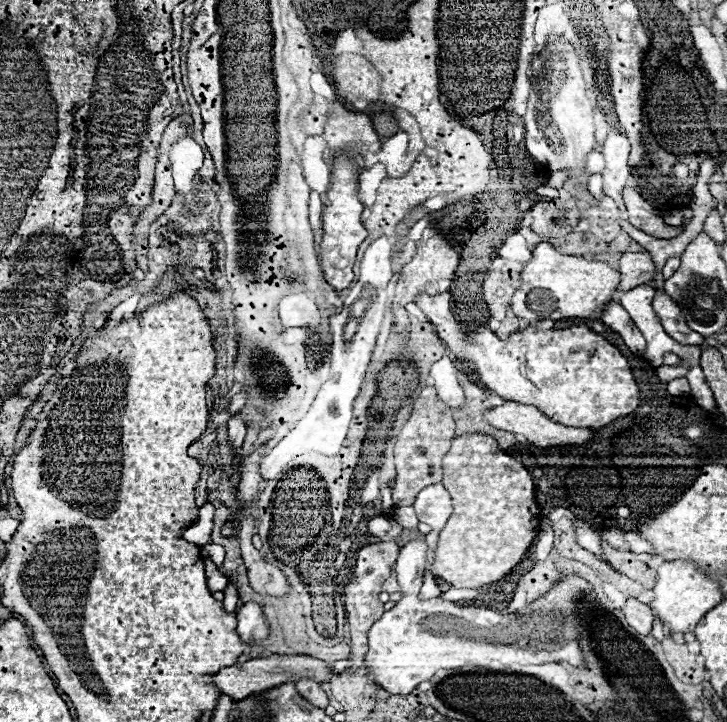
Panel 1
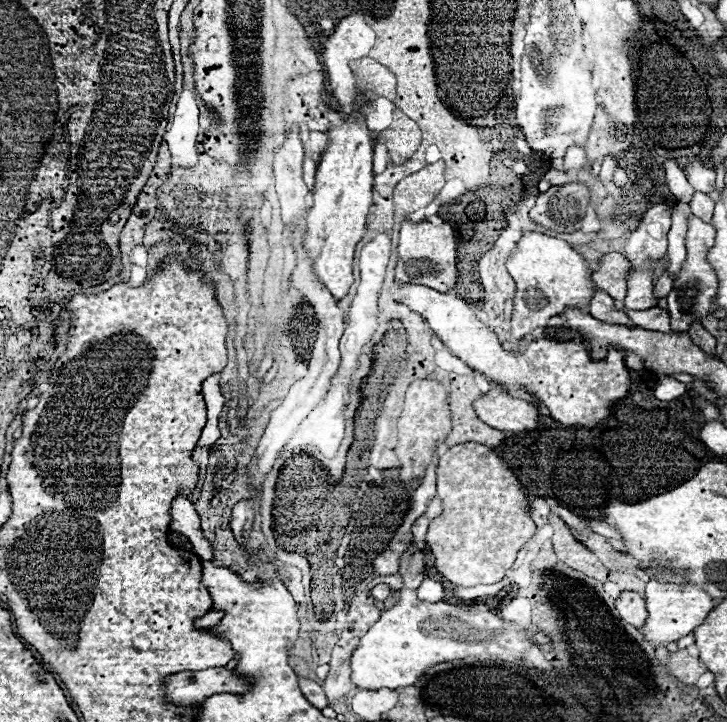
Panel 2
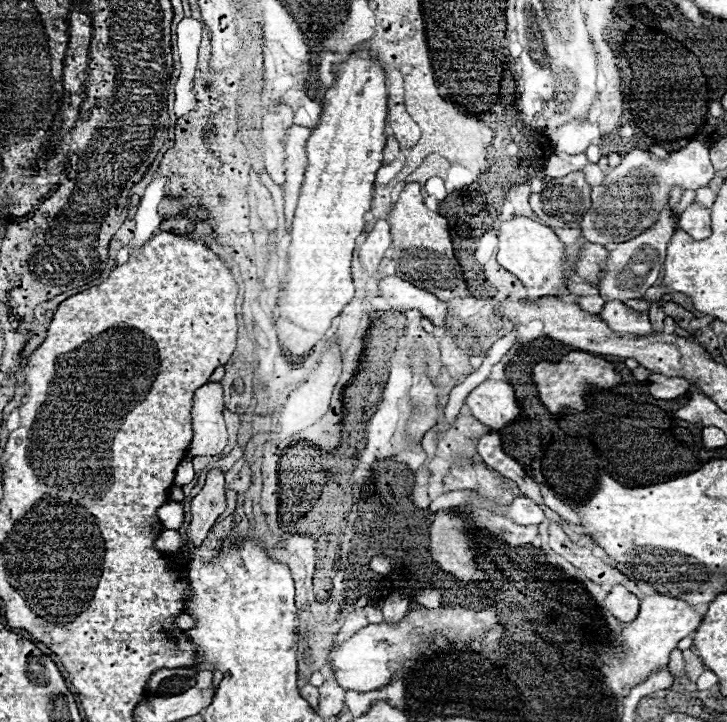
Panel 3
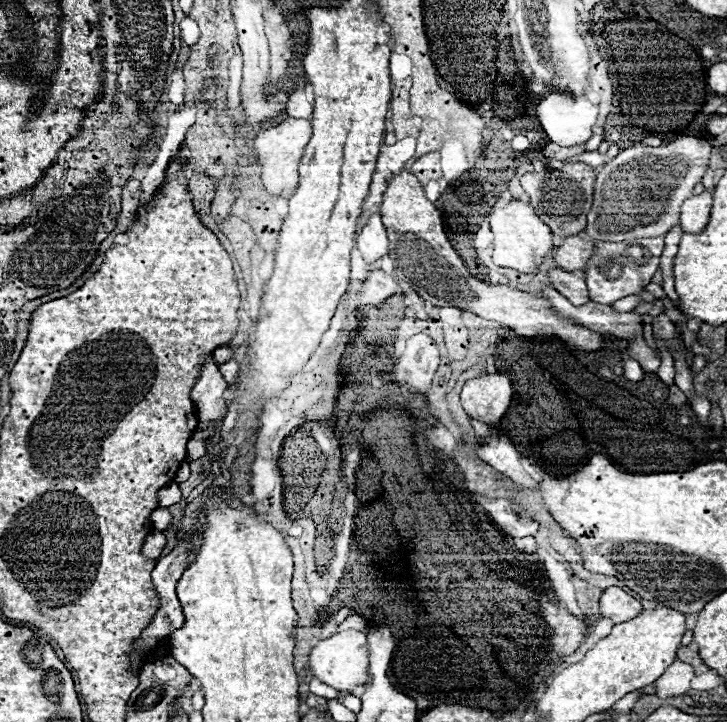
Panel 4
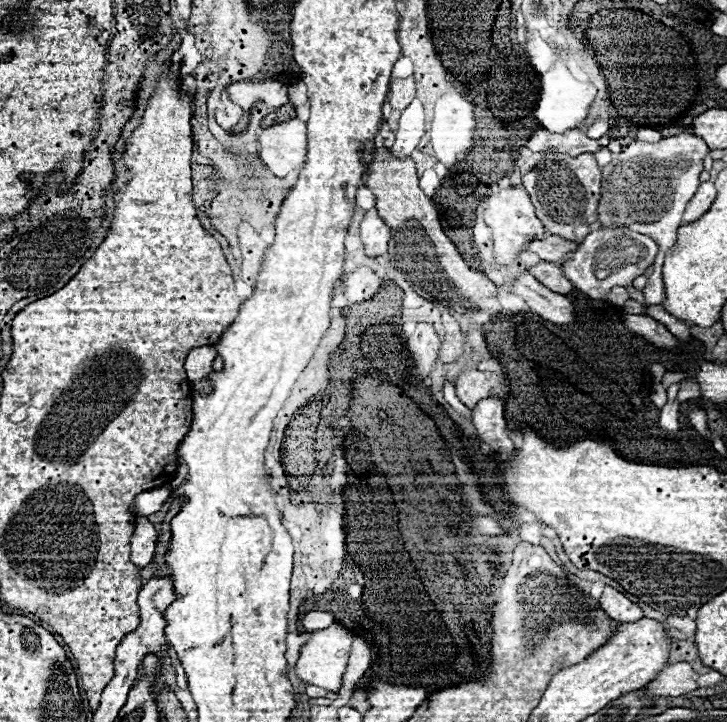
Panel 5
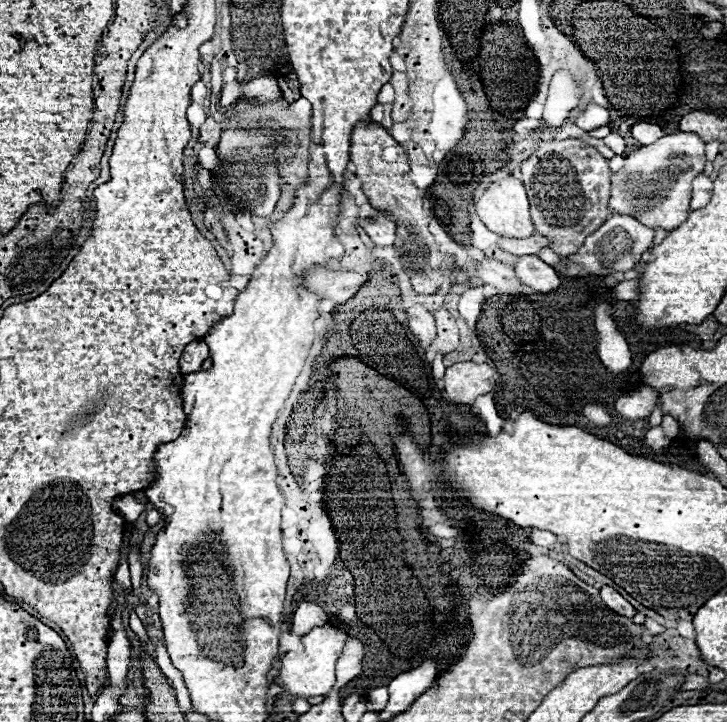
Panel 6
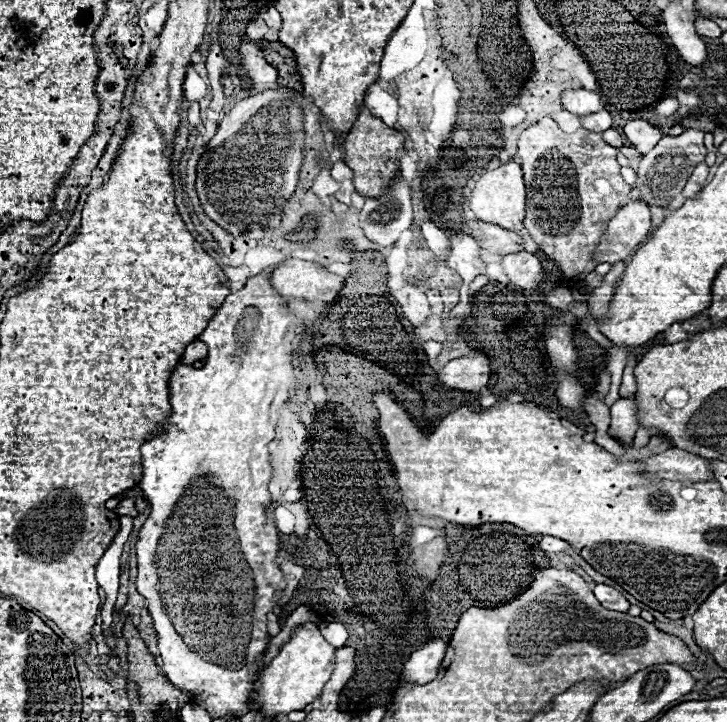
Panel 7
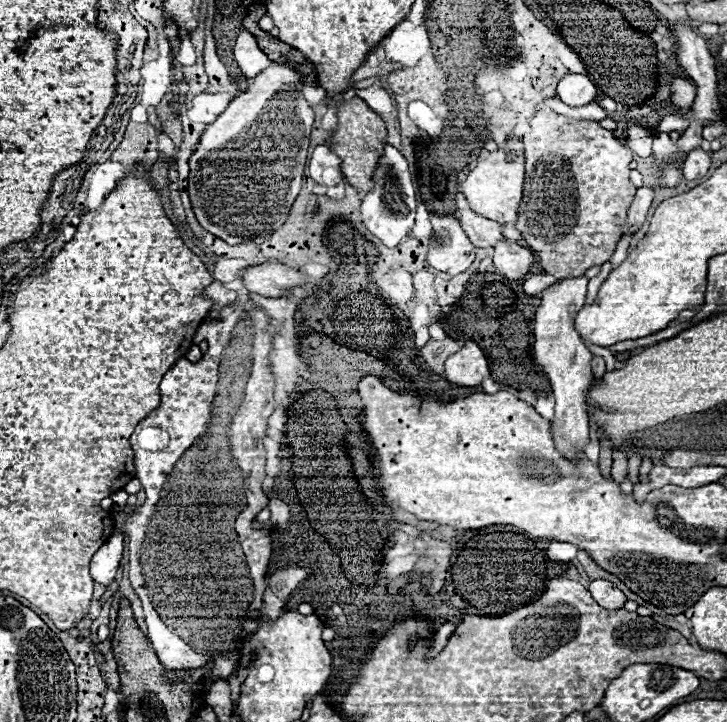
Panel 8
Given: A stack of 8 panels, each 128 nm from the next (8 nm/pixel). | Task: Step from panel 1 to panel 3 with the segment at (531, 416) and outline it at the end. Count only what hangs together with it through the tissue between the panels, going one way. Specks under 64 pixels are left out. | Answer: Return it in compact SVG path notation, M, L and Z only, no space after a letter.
M484 380L468 394L466 406L470 408L472 416L490 430L504 428L520 414L514 390L506 380Z

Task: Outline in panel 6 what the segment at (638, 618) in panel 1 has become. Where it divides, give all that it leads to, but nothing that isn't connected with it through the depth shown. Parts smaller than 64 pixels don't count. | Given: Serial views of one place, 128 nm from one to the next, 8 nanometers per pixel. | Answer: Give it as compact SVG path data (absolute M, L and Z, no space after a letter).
M602 586L602 588L600 588L600 598L604 600L604 604L606 604L608 608L612 608L614 612L618 612L618 614L622 614L622 616L632 618L634 612L636 612L636 608L634 608L626 598L622 598L614 588L610 588L610 586Z

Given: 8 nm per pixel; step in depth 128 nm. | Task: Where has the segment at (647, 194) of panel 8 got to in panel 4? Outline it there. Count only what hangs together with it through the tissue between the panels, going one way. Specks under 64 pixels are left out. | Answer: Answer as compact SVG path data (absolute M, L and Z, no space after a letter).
M632 238L622 242L596 242L594 256L588 260L584 280L588 284L590 300L600 304L612 304L630 294L638 294L652 280L658 270L658 262L664 250L662 238Z

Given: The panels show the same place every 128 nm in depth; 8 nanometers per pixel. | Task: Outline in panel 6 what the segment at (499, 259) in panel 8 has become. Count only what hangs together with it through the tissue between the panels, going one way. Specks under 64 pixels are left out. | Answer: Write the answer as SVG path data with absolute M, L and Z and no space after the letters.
M520 256L514 264L514 272L522 284L536 292L550 292L560 286L560 278L552 266L542 262L538 256Z

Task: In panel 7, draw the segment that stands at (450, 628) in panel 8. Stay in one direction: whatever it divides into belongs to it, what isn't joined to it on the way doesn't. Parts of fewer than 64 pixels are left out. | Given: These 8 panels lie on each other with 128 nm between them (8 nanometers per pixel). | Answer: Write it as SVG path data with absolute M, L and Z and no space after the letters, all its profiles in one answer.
M434 638L426 642L422 648L412 652L410 660L404 664L402 678L414 684L426 684L434 680L438 666L444 658L444 652L446 652L446 642L442 638Z

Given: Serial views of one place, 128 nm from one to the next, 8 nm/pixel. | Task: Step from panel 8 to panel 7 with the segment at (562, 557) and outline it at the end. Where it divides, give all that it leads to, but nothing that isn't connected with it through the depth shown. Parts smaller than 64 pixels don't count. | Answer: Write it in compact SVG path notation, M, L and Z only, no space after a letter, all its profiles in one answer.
M542 536L540 546L542 546L544 552L556 552L556 554L558 554L558 552L566 552L566 550L570 548L568 542L562 542L562 540L558 540L558 538L550 538L550 536Z

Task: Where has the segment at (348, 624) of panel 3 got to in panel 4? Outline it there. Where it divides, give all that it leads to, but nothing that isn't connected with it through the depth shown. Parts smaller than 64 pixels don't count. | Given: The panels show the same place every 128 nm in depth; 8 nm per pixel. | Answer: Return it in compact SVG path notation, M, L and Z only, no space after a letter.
M352 614L338 626L338 632L342 632L342 630L364 630L364 628L366 628L366 622L360 616Z

